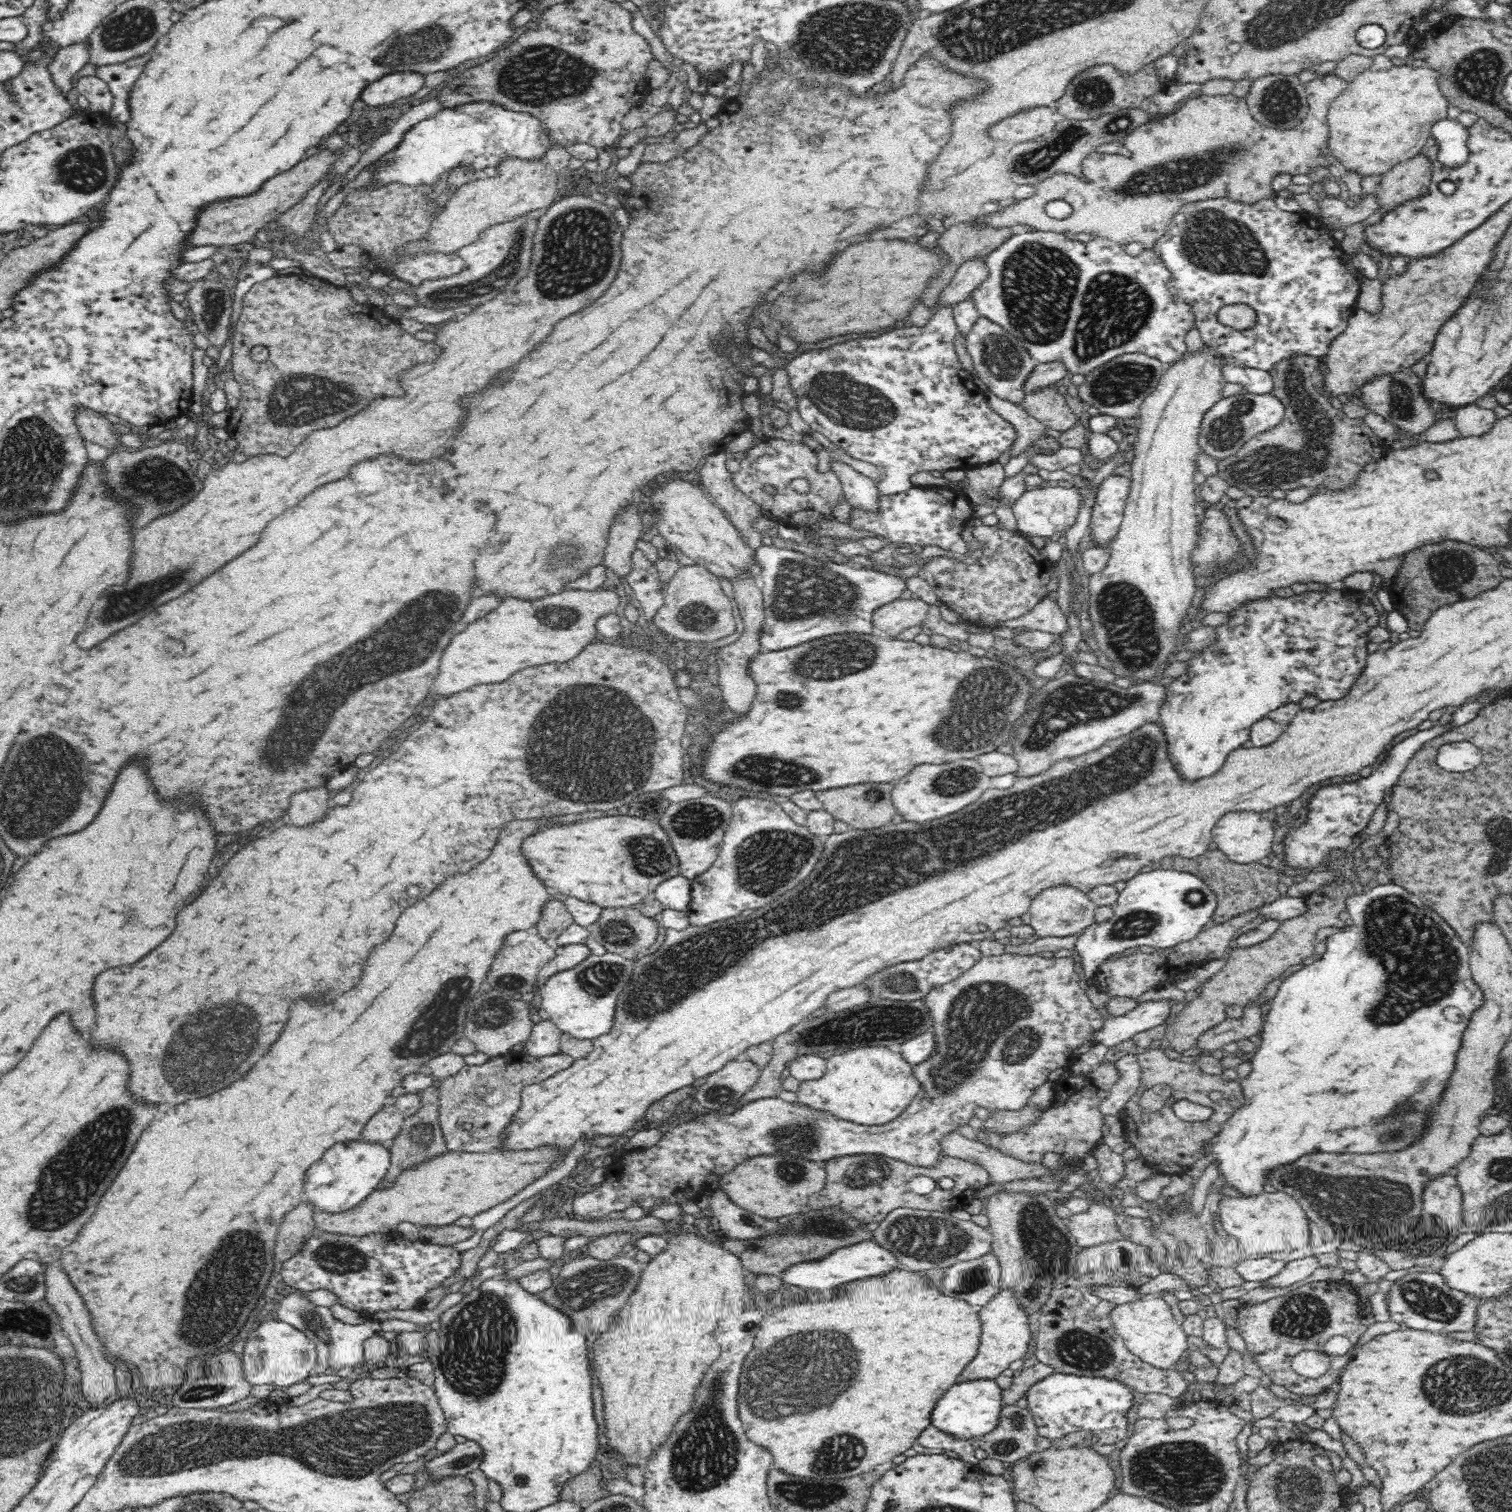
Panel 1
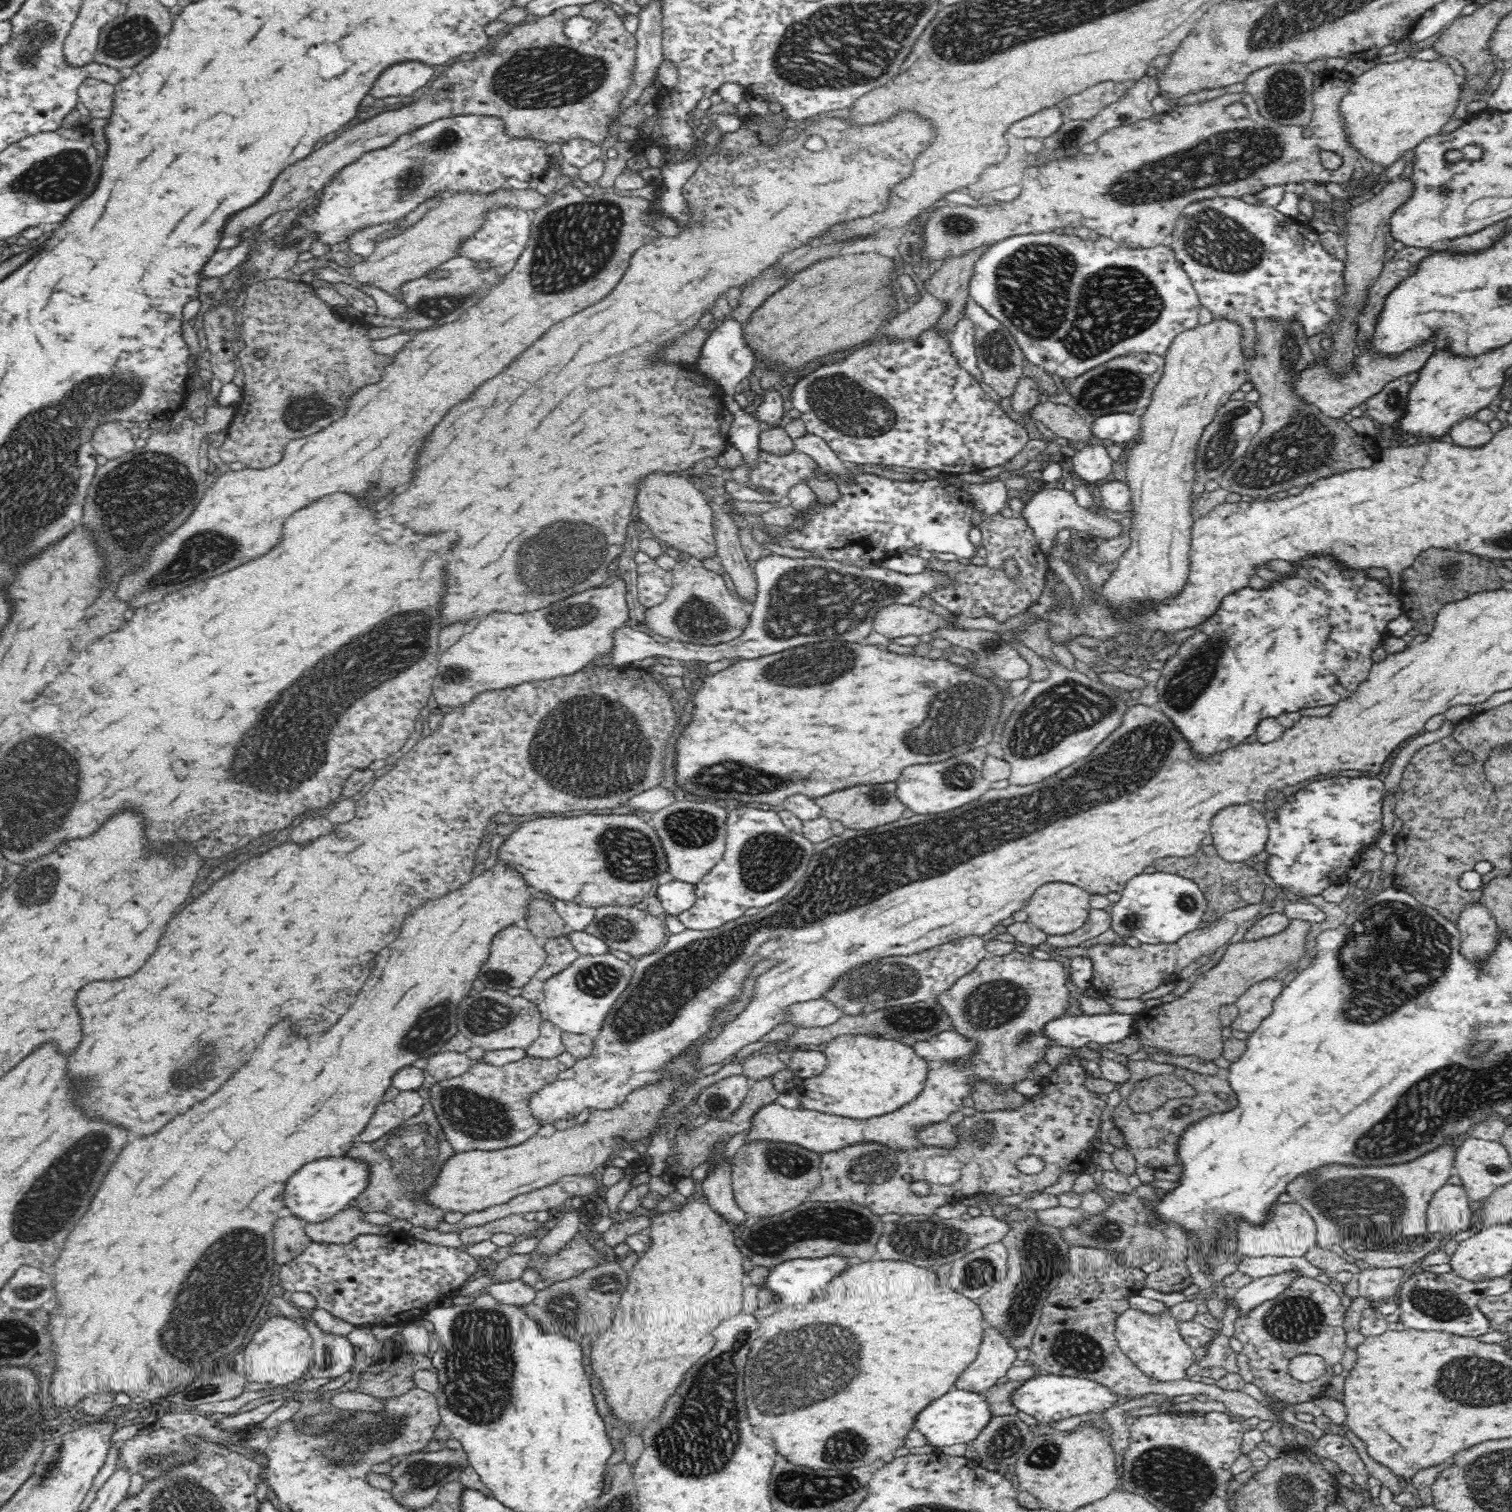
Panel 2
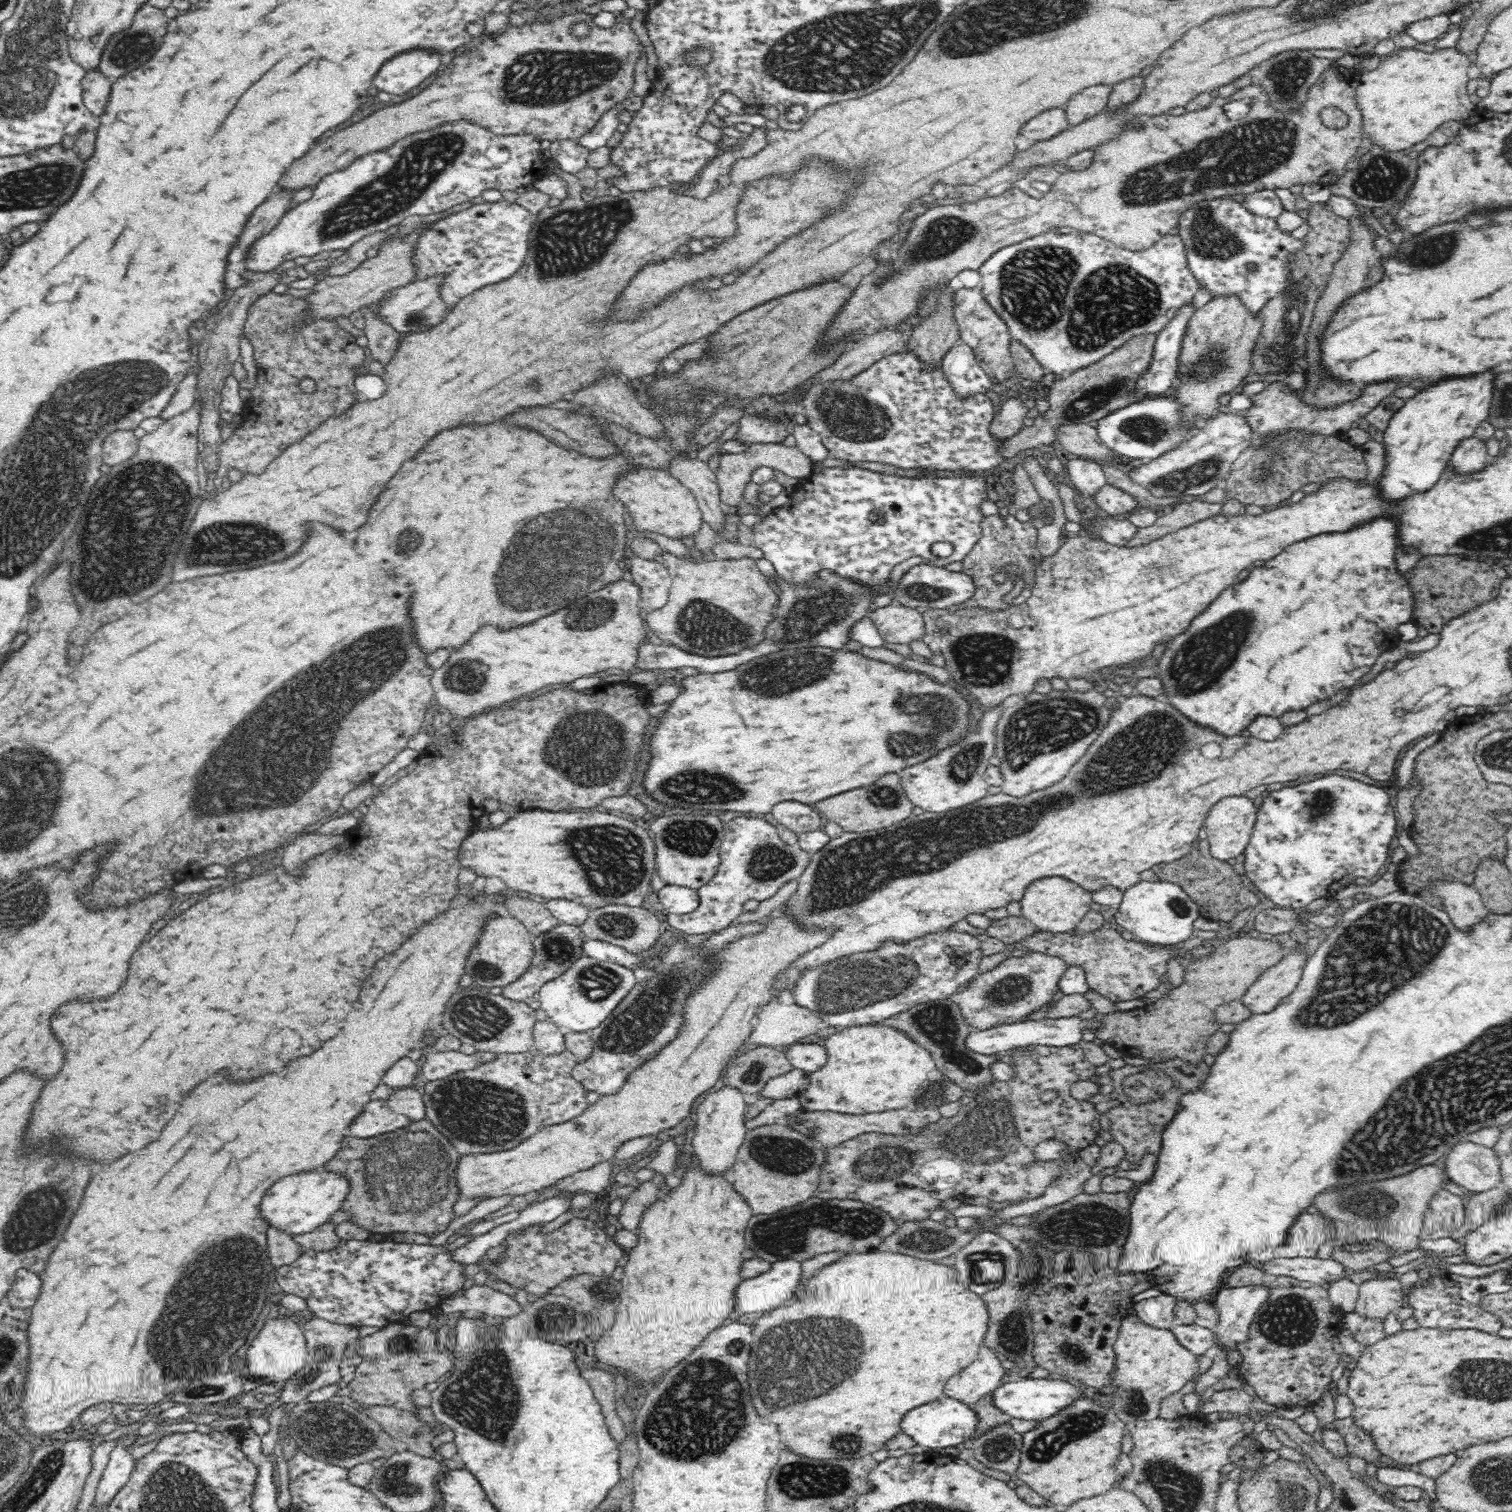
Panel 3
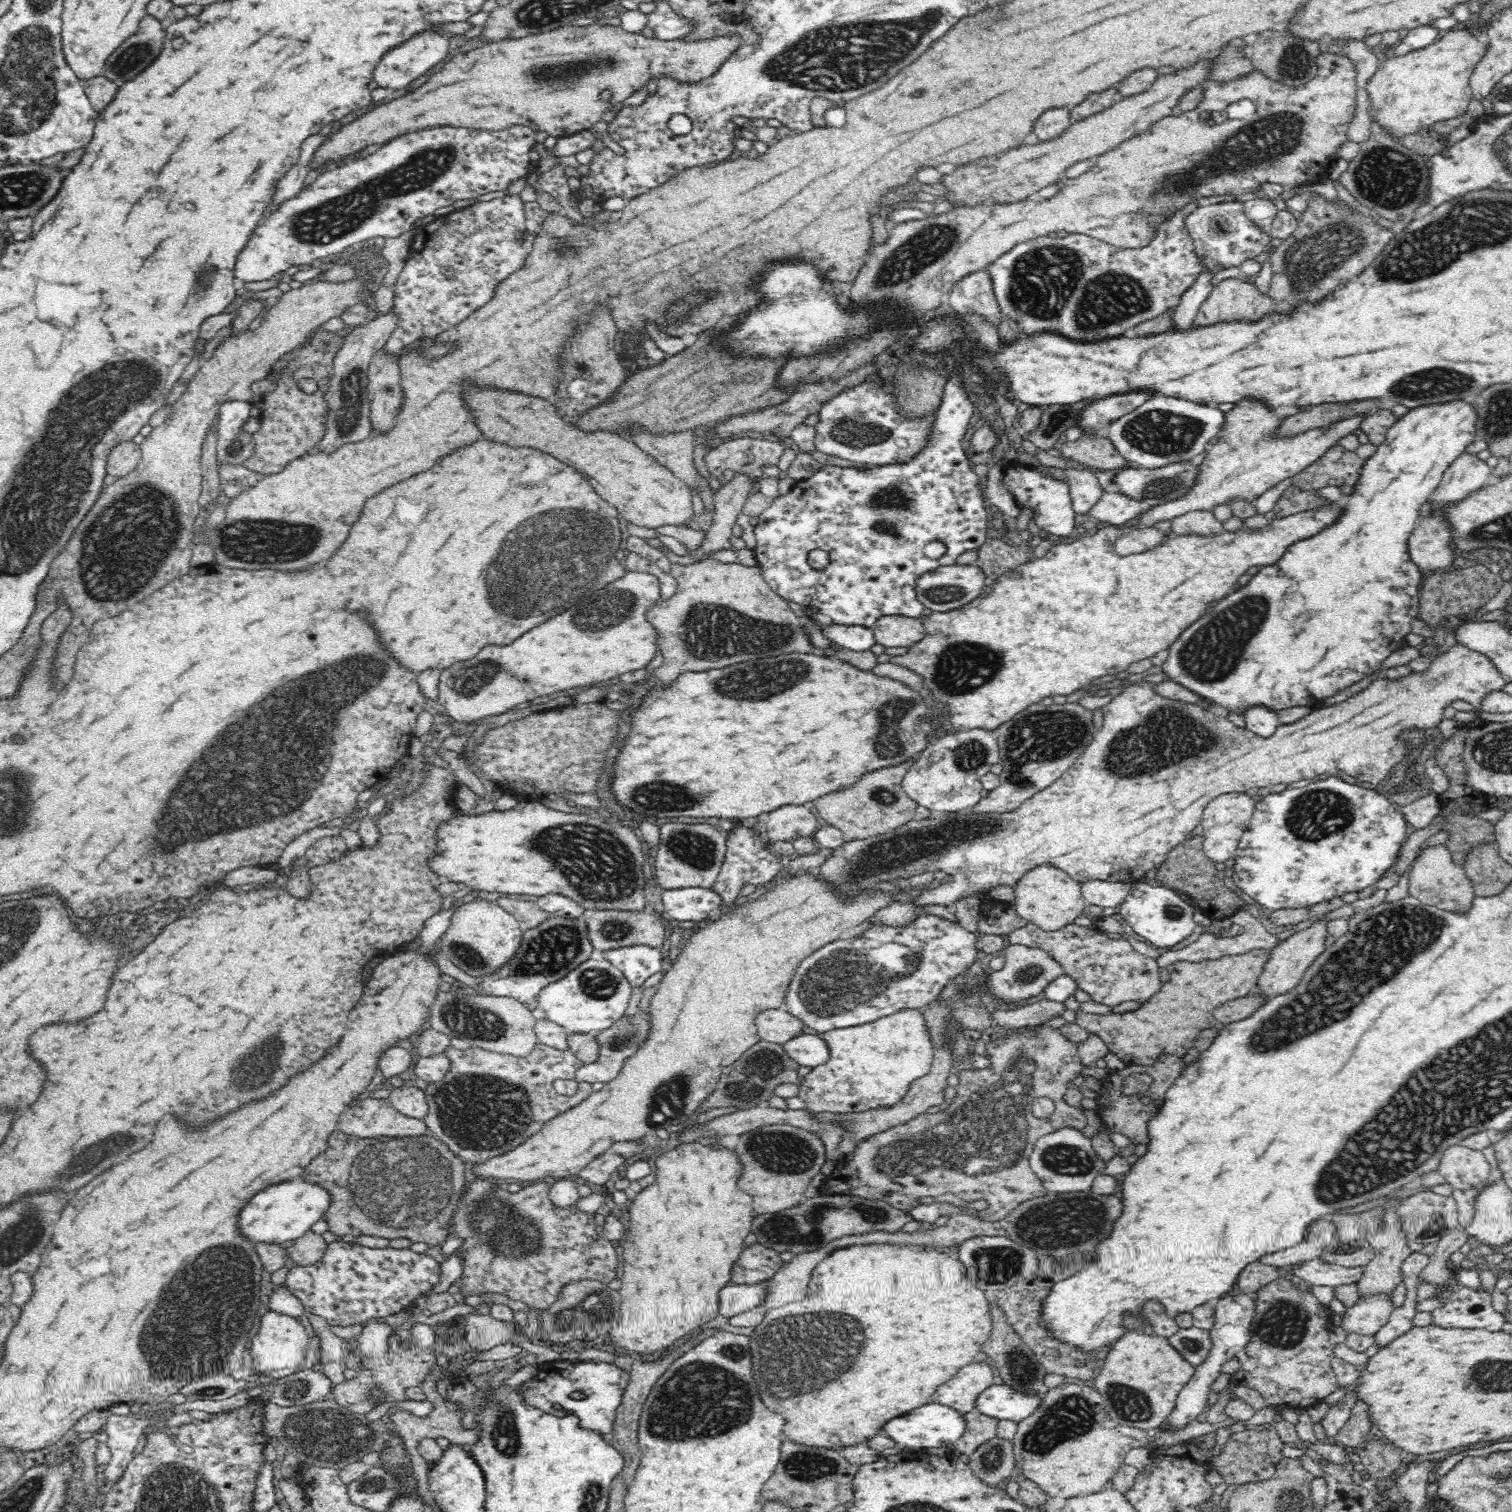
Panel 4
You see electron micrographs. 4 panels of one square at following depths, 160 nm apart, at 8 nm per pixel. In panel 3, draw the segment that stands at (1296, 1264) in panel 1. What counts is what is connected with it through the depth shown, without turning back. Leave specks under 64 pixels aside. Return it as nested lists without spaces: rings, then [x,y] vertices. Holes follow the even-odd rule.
[[[1264,1285],[1223,1288],[1216,1292],[1213,1303],[1219,1310],[1218,1326],[1214,1329],[1216,1345],[1223,1344],[1226,1350],[1236,1350],[1236,1346],[1249,1333],[1255,1313],[1268,1300],[1271,1288]]]

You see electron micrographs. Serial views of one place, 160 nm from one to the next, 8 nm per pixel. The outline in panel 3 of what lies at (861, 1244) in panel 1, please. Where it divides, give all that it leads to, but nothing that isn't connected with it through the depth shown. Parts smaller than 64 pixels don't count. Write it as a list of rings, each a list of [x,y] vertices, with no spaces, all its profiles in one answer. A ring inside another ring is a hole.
[[[794,1259],[780,1260],[780,1262],[772,1263],[771,1270],[764,1275],[743,1280],[742,1284],[737,1288],[736,1310],[740,1314],[748,1314],[748,1312],[768,1314],[769,1311],[786,1306],[788,1300],[796,1298],[796,1290],[800,1288],[800,1282],[802,1282],[800,1263]]]

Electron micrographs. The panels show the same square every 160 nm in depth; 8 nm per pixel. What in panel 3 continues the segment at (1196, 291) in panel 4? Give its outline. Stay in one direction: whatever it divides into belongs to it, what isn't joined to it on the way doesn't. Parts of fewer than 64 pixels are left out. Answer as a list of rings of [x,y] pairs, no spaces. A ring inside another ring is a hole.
[[[1188,304],[1183,307],[1177,314],[1172,323],[1166,326],[1166,330],[1156,339],[1156,354],[1154,354],[1154,362],[1150,366],[1150,374],[1142,374],[1138,380],[1138,392],[1136,395],[1145,395],[1146,393],[1163,394],[1170,388],[1172,380],[1174,380],[1174,364],[1176,364],[1176,356],[1180,350],[1180,340],[1184,336],[1188,320],[1193,316],[1197,309],[1194,305]]]

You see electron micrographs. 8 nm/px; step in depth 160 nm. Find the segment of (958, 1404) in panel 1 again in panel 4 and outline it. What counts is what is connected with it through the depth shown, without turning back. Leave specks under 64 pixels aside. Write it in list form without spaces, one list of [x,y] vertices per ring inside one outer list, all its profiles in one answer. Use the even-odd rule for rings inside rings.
[[[934,1401],[933,1403],[923,1404],[918,1408],[914,1408],[914,1411],[906,1415],[893,1418],[886,1424],[882,1432],[898,1442],[902,1448],[910,1447],[924,1451],[927,1448],[950,1447],[965,1435],[966,1417],[957,1408]]]

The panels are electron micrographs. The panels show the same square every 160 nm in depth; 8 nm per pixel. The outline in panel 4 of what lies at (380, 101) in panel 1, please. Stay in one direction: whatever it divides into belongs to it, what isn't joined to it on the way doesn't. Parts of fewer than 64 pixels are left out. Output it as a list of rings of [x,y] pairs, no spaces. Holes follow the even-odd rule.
[[[422,32],[412,40],[406,40],[404,44],[400,44],[398,48],[386,52],[384,58],[378,62],[378,68],[374,70],[374,82],[380,88],[392,88],[392,90],[406,88],[414,80],[424,76],[430,68],[440,64],[446,56],[448,56],[448,38],[436,32]]]

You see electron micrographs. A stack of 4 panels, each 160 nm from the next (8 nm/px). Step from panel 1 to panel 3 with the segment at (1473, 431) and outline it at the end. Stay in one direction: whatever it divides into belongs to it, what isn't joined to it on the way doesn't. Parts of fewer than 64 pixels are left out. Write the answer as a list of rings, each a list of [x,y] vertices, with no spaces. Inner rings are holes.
[[[1476,433],[1460,440],[1452,452],[1450,464],[1460,473],[1471,473],[1481,469],[1487,460],[1486,439]]]

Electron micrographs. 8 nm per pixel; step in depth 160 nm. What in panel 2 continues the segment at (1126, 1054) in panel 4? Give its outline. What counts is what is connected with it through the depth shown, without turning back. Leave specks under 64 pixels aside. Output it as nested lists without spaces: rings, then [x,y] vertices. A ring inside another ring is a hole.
[[[1290,919],[1289,925],[1274,936],[1256,941],[1244,941],[1227,946],[1224,955],[1216,966],[1195,977],[1190,988],[1180,997],[1161,1006],[1140,1012],[1140,1018],[1134,1030],[1142,1043],[1158,1047],[1172,1055],[1198,1055],[1212,1061],[1218,1056],[1219,1042],[1219,1009],[1225,1005],[1235,1004],[1250,986],[1262,980],[1276,978],[1278,972],[1288,968],[1306,956],[1306,936],[1310,934],[1312,923],[1302,919]],[[1214,1044],[1216,1052],[1206,1052]]]

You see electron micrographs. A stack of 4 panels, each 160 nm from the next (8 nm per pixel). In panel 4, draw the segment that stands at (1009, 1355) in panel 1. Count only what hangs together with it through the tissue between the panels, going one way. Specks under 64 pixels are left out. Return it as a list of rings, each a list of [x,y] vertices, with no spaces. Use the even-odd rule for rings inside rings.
[[[986,1360],[974,1362],[962,1367],[950,1380],[941,1384],[934,1394],[934,1401],[966,1414],[976,1407],[978,1396],[996,1384],[994,1380],[994,1372]]]

